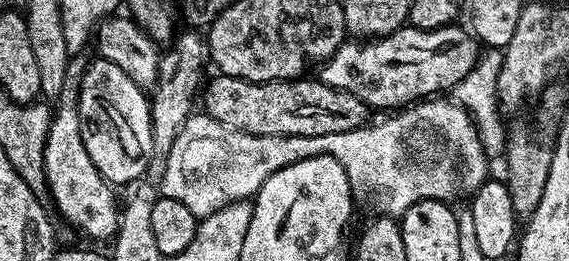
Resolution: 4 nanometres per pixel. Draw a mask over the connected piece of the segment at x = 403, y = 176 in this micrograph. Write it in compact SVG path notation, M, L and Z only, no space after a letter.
M433 96L428 100L418 100L382 118L385 118L382 122L374 121L358 130L327 136L259 136L231 128L226 122L215 120L204 112L194 112L183 124L179 136L175 136L175 144L171 144L171 152L165 157L159 190L164 197L179 200L179 204L191 208L200 220L219 212L219 208L252 199L257 189L284 166L326 154L343 164L349 187L358 203L366 202L373 206L374 215L400 219L417 201L451 200L457 192L457 178L467 194L477 190L488 179L489 156L482 146L477 126L469 113L448 97Z

